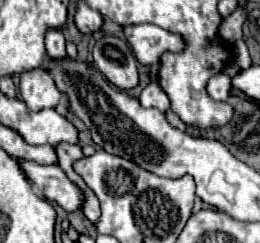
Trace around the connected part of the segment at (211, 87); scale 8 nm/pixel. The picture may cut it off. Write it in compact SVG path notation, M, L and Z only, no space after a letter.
M224 73L214 75L214 77L208 81L206 89L208 89L208 95L210 95L212 99L216 99L216 101L226 101L228 95L230 95L230 89L232 89L232 77L230 77L230 75L224 75Z

